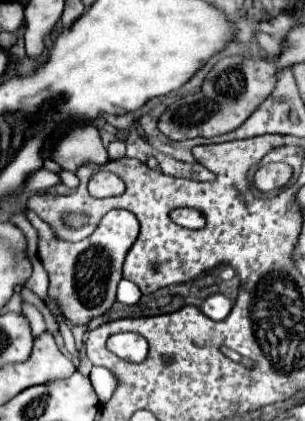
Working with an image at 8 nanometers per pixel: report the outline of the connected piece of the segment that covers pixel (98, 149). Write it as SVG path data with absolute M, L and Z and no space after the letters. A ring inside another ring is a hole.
M76 124L58 138L50 158L64 170L76 172L76 166L84 162L104 164L108 160L108 152L94 124Z

